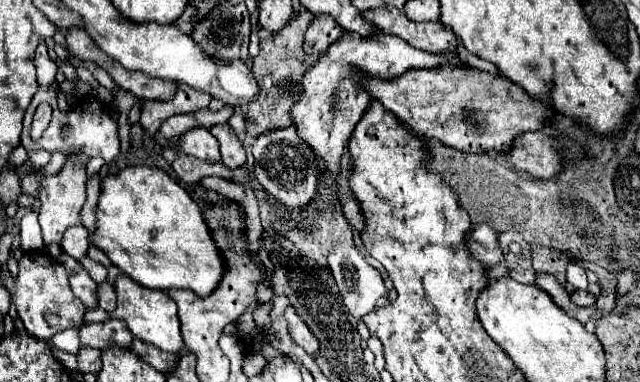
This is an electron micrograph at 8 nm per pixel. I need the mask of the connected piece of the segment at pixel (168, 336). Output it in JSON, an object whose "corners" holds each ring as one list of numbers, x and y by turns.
{"corners":[[120,273,114,281,114,291,118,295,118,307,112,313,112,317,122,319,128,329,132,331,134,337,140,337,146,343,156,345,162,351,170,351,170,353,178,353,184,349,182,343,182,335,180,335,180,321,176,315,176,303,174,299,170,299,170,295,166,291,160,289,148,289,136,281,132,281,128,275]]}

